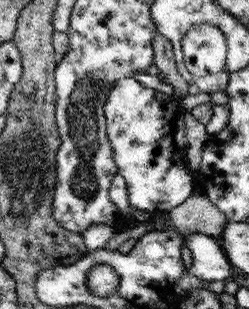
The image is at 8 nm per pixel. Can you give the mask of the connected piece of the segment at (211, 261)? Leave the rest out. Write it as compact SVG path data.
M183 233L183 235L192 255L189 274L208 282L230 279L232 263L227 259L218 237L204 233Z

